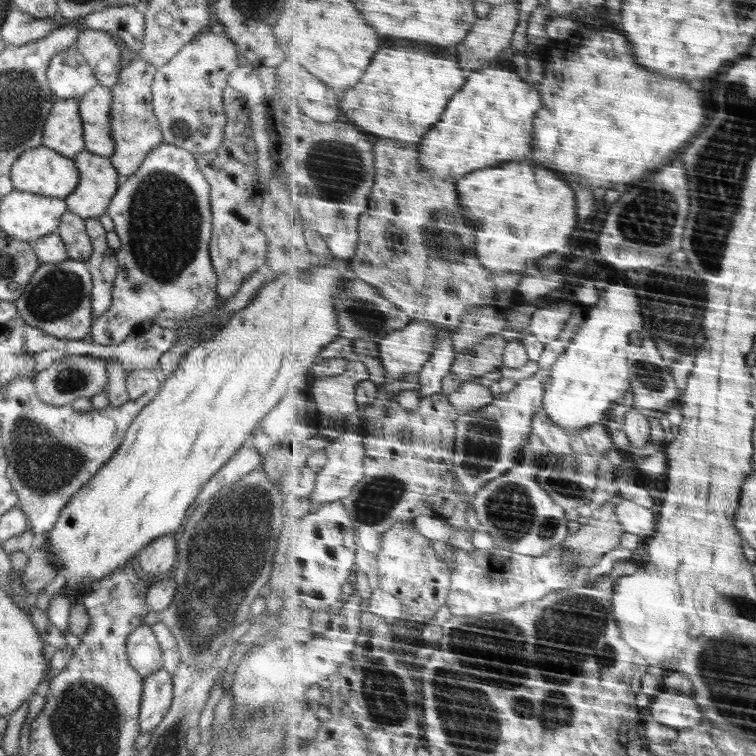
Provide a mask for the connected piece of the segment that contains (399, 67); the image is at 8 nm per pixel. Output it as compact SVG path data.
M414 41L414 46L382 48L382 52L378 52L378 60L373 62L366 80L362 80L358 88L350 88L350 92L346 92L342 112L362 130L386 136L388 140L396 138L406 144L424 140L432 126L442 120L450 100L465 87L470 76L458 60L440 54L432 46L422 46L421 41Z

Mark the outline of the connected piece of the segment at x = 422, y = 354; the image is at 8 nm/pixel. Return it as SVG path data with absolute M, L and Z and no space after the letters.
M412 321L406 328L389 334L380 341L381 353L388 380L404 380L405 374L421 373L433 359L437 343L441 340L441 326L426 321Z

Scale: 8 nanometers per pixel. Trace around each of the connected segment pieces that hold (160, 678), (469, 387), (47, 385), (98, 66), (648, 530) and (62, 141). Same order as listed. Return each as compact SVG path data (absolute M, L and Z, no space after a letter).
M160 668L143 678L143 691L139 708L140 732L152 733L168 714L174 691L171 674Z
M478 379L465 381L458 392L449 396L462 415L486 408L498 400L498 397L492 394L490 387L482 385Z
M70 355L54 361L48 368L34 374L34 390L38 398L57 408L68 408L73 400L80 397L90 398L95 394L108 391L107 359L88 355Z
M90 29L80 31L74 47L85 56L100 85L113 87L118 82L122 68L120 49L112 34Z
M624 499L617 506L617 513L620 522L628 532L641 537L654 535L656 524L658 524L658 515L654 510Z
M58 99L52 105L44 126L42 145L70 158L85 151L78 100Z

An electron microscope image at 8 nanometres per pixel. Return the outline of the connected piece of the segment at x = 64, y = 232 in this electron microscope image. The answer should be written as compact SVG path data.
M66 209L61 216L57 234L66 246L68 259L79 260L86 264L92 256L92 242L85 229L85 219Z

